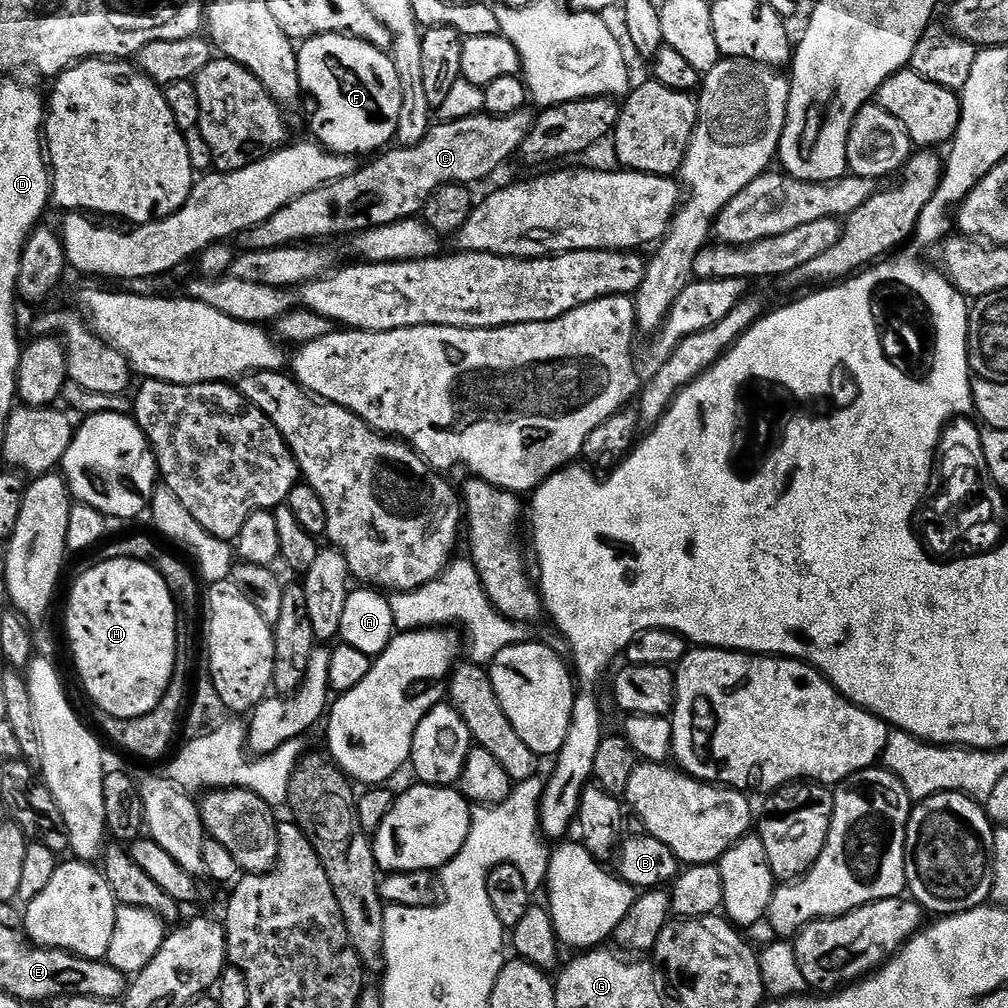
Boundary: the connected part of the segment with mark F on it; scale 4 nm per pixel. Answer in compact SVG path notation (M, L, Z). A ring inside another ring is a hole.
M335 32L303 41L296 57L301 89L307 95L309 92L316 103L316 113L312 116L312 132L317 137L313 137L323 147L330 152L337 152L340 156L361 158L367 152L379 153L395 141L398 116L402 109L402 88L399 86L395 64L385 49L376 48L358 36L341 36Z

